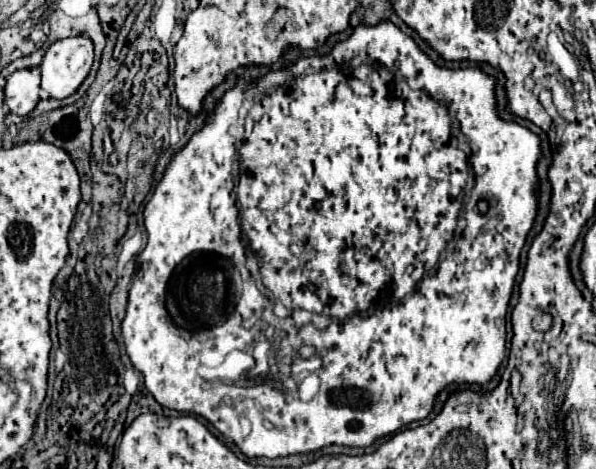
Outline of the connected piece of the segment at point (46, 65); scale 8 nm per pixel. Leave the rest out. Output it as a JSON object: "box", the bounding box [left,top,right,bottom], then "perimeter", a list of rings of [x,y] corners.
{"box":[42,36,94,100],"perimeter":[[[88,36],[56,40],[48,46],[42,64],[42,88],[50,98],[62,100],[78,90],[92,68],[94,46]]]}

